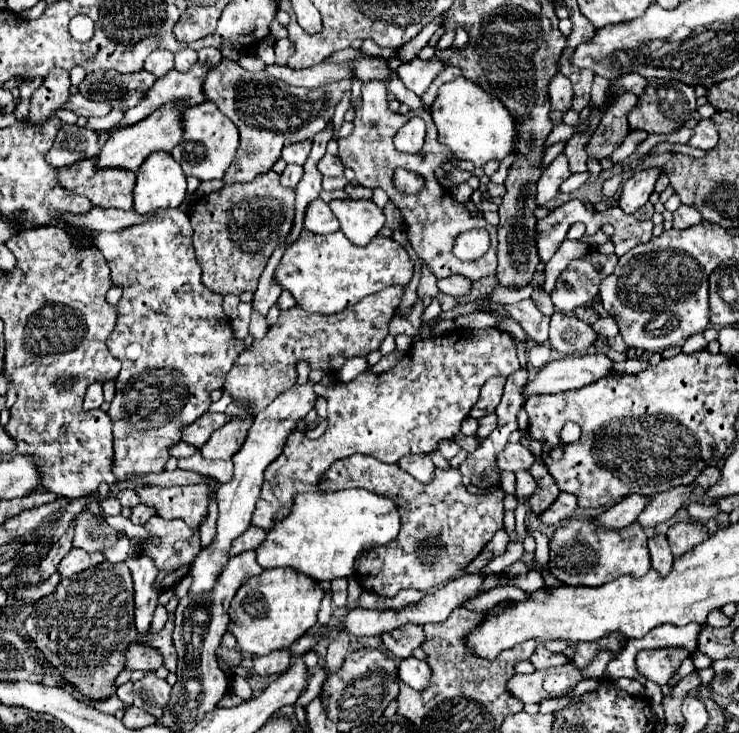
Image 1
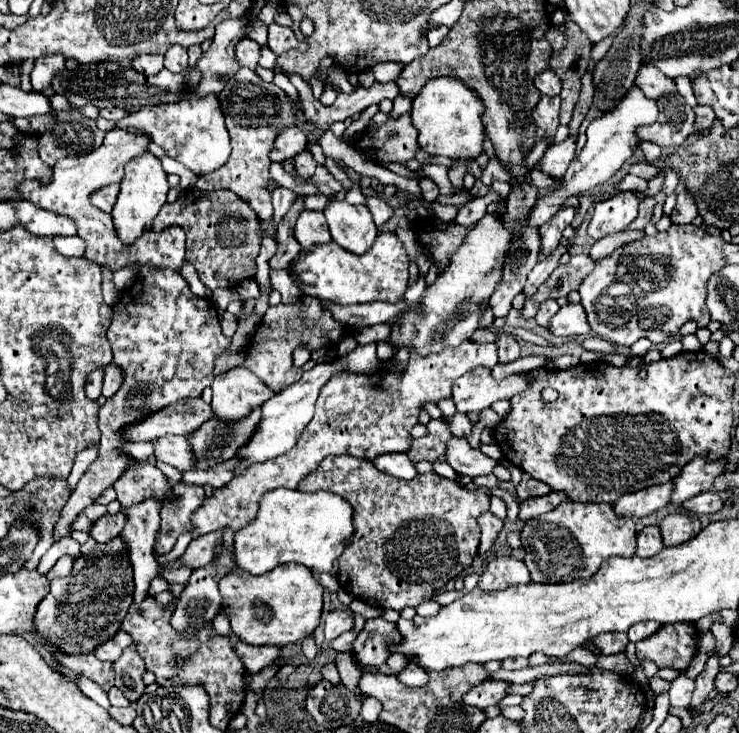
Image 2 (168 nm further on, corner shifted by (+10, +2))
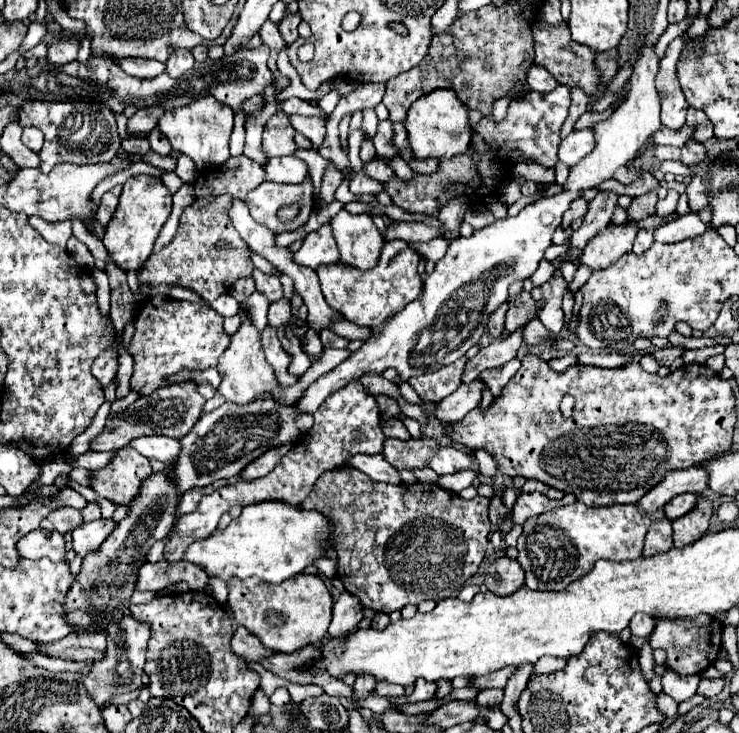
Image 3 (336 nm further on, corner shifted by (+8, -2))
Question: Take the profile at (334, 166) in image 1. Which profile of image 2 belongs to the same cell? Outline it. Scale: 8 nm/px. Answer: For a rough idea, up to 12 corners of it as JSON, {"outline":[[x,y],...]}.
{"outline":[[310,151],[294,157],[300,177],[312,177],[316,161]]}

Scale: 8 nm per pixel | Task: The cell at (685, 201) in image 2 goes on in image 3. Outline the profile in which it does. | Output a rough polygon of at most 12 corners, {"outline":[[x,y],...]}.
{"outline":[[692,177],[686,189],[690,209],[708,205],[708,187],[702,177]]}

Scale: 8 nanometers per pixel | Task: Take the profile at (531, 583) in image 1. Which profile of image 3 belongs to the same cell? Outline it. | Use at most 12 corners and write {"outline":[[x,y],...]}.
{"outline":[[498,557],[486,575],[486,589],[512,595],[524,585],[516,559]]}

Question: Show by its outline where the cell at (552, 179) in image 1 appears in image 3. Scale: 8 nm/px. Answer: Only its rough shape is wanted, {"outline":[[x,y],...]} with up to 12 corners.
{"outline":[[594,129],[572,131],[558,157],[574,167],[594,149]]}

